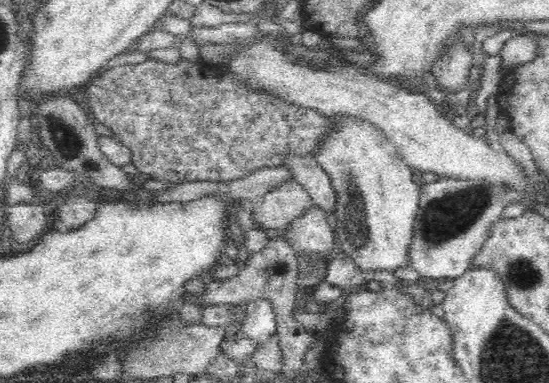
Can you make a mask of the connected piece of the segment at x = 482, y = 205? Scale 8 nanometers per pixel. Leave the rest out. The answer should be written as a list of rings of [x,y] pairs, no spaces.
[[[439,177],[431,183],[420,182],[419,206],[413,220],[413,238],[409,244],[409,266],[415,268],[422,280],[433,278],[456,279],[470,268],[471,259],[481,250],[490,235],[490,228],[501,219],[505,210],[521,208],[522,195],[518,190],[506,188],[486,180]]]

